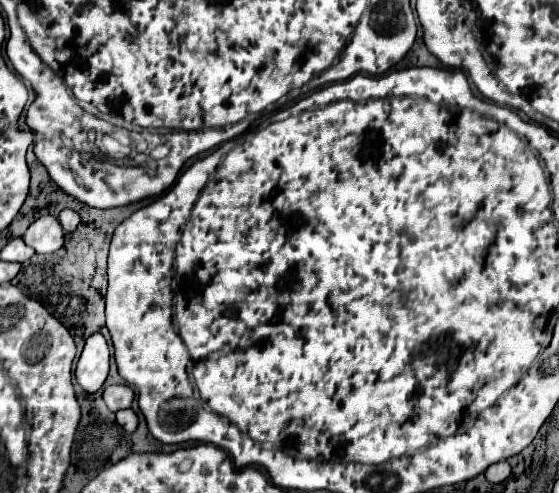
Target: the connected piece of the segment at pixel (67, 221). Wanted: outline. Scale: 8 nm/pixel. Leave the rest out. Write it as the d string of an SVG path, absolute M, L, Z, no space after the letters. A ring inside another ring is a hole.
M63 210L59 214L59 222L61 222L65 232L75 232L75 228L81 224L81 218L79 218L79 214L75 210Z

